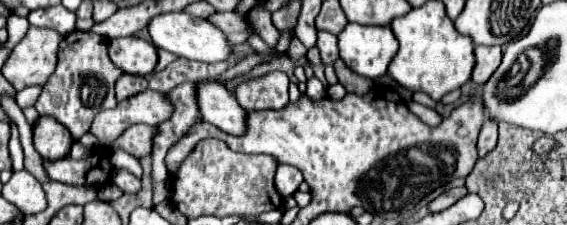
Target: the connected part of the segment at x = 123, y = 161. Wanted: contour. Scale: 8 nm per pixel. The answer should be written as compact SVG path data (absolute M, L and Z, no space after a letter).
M122 149L113 151L110 154L110 162L116 169L128 169L130 173L134 173L136 177L141 179L142 167L138 163L138 159L132 157L129 153Z

